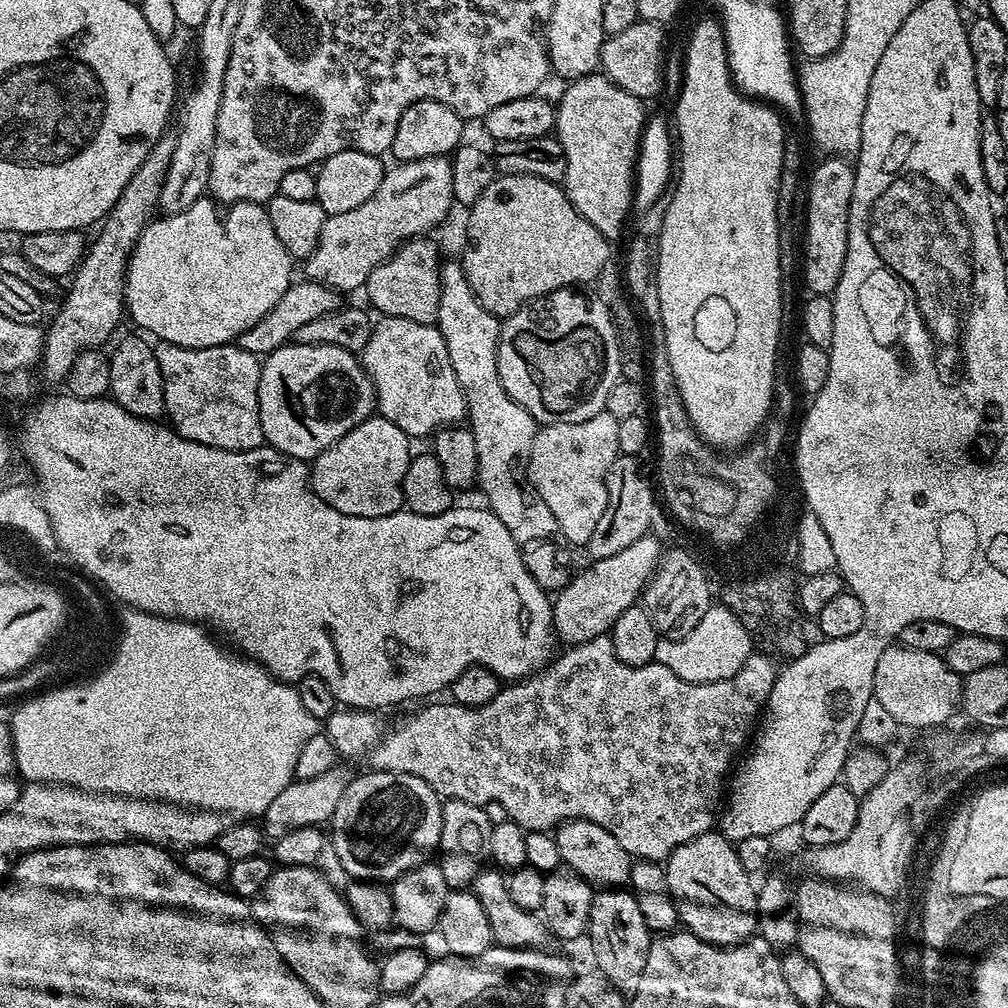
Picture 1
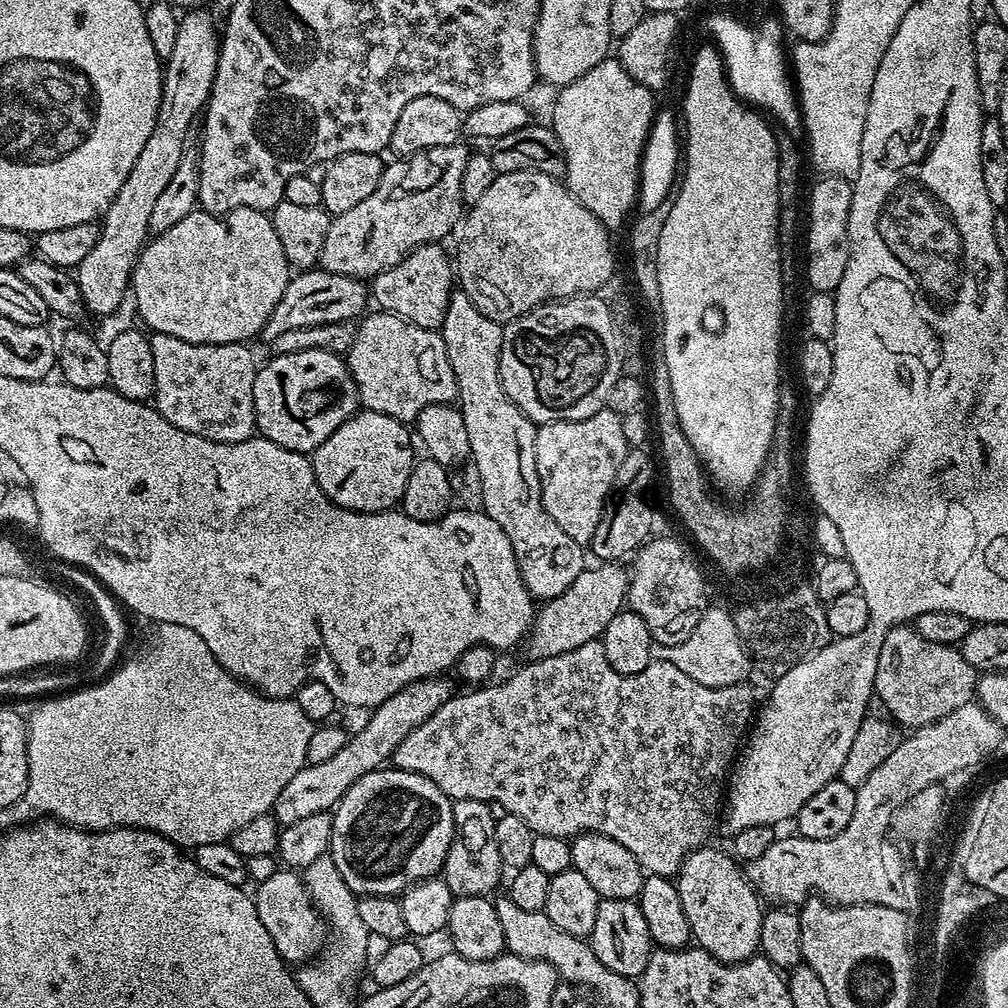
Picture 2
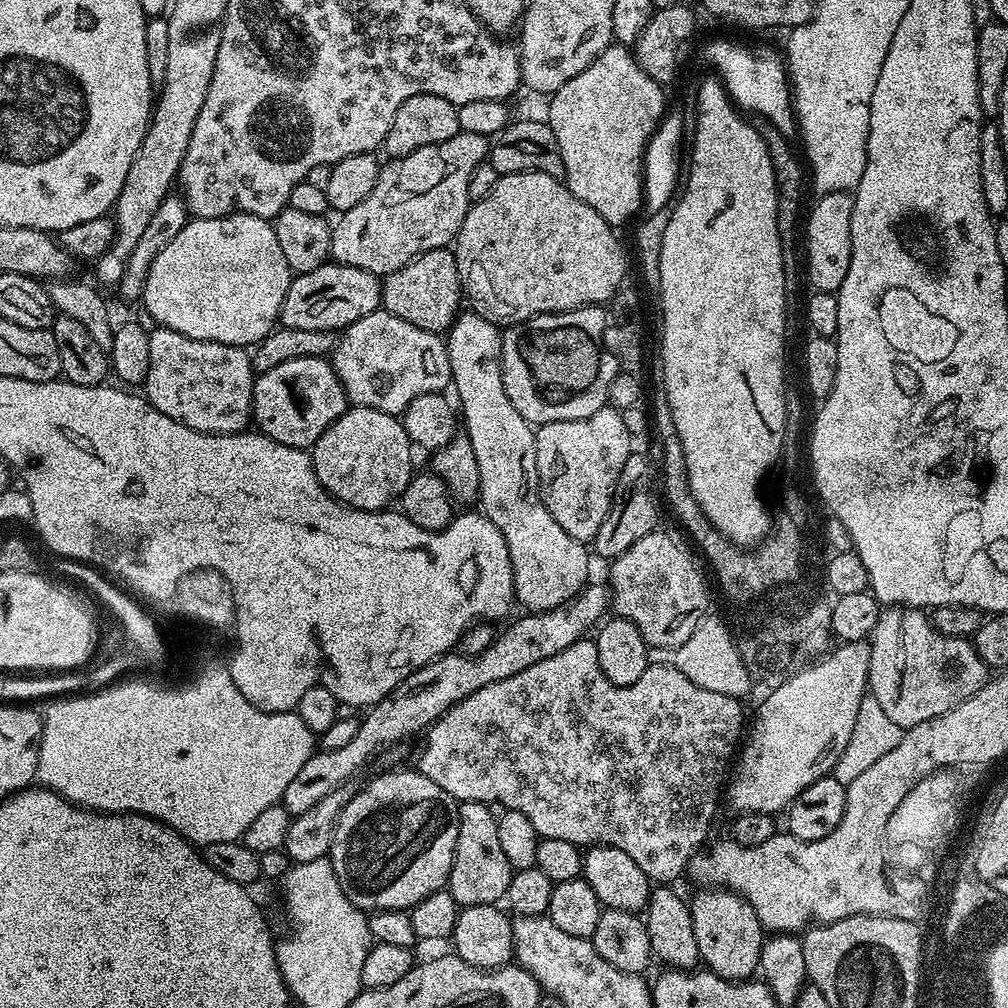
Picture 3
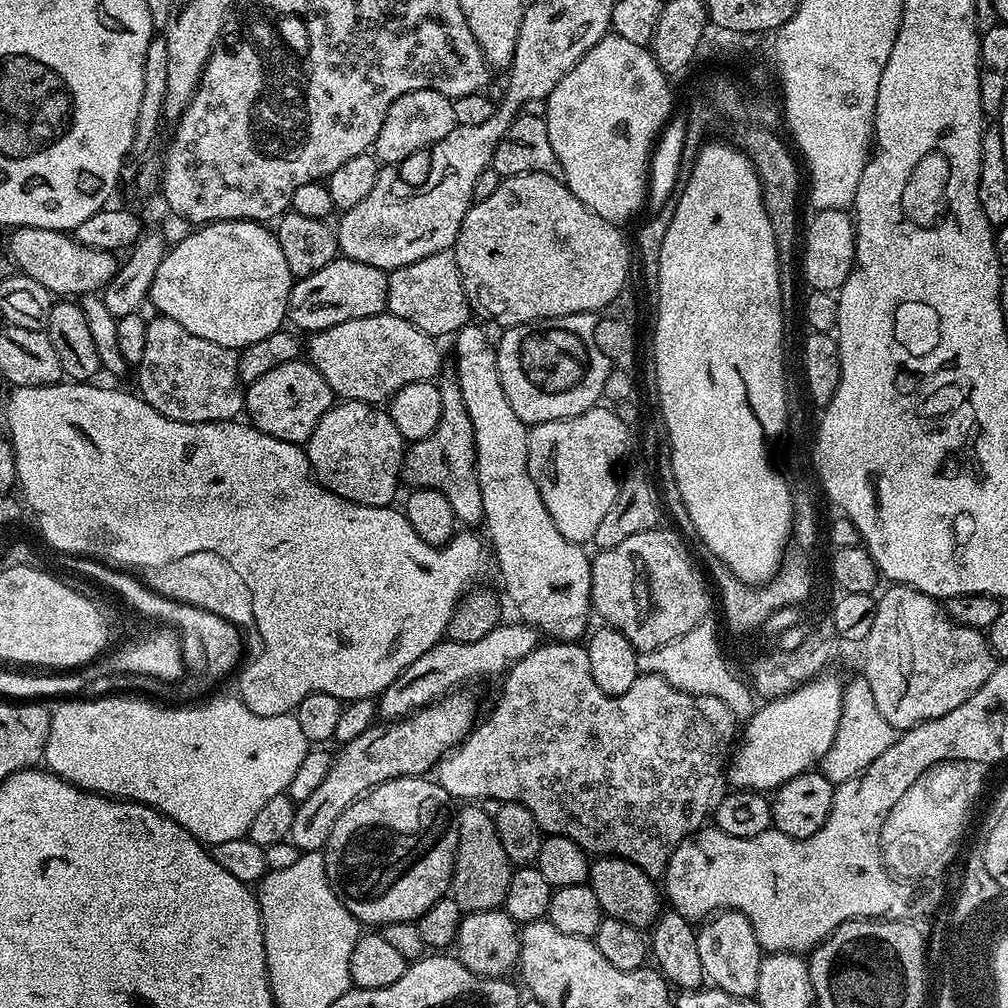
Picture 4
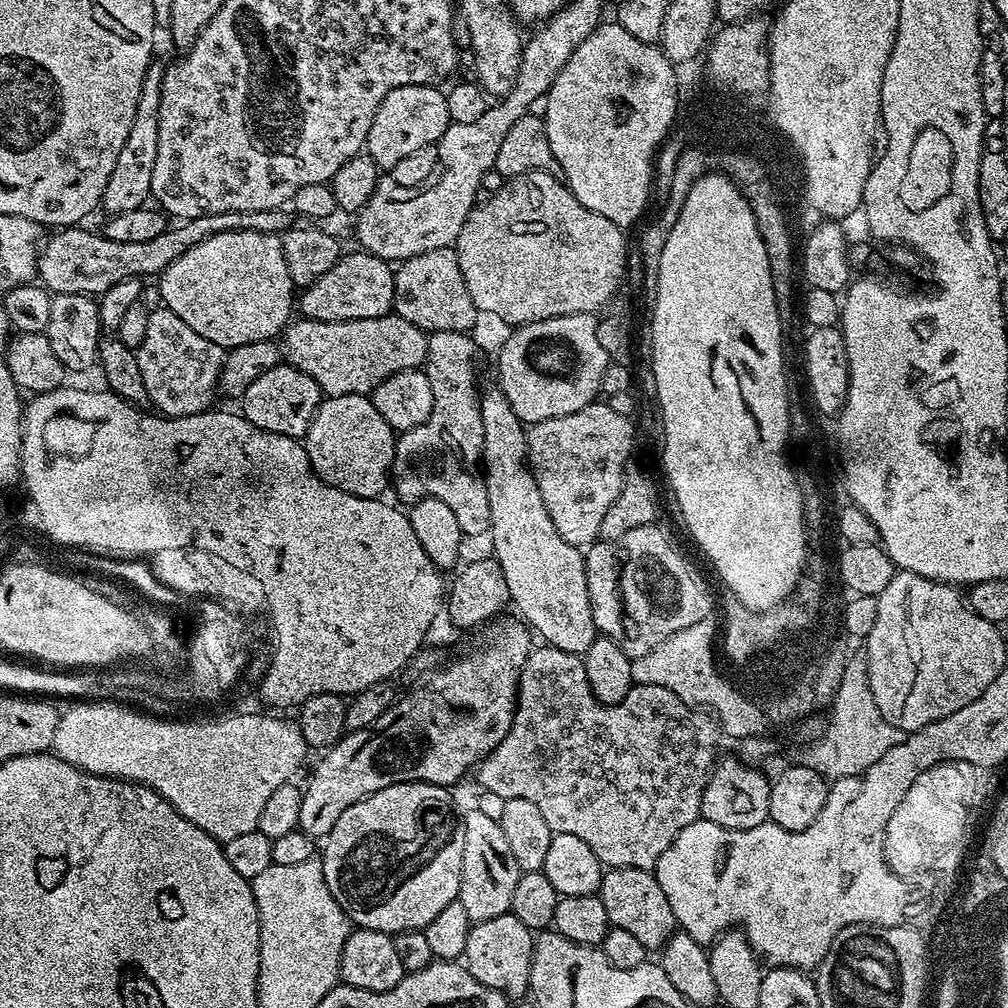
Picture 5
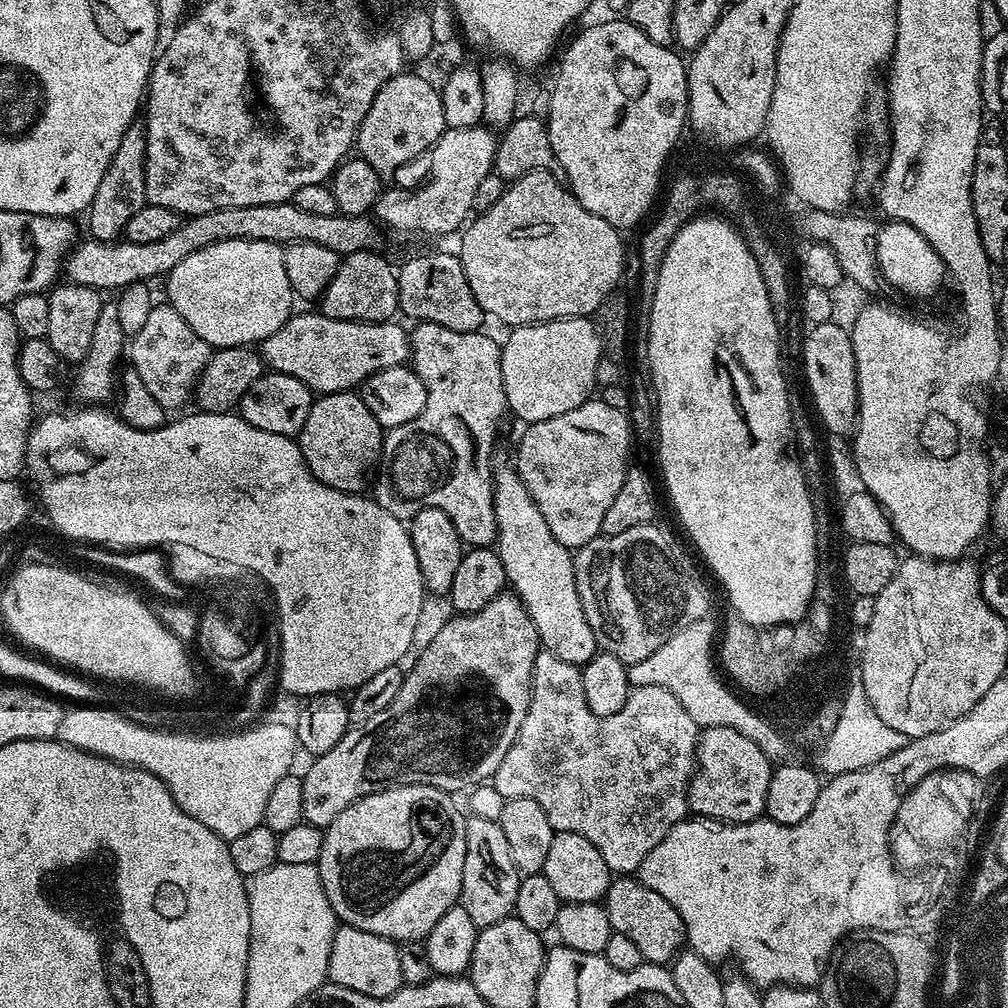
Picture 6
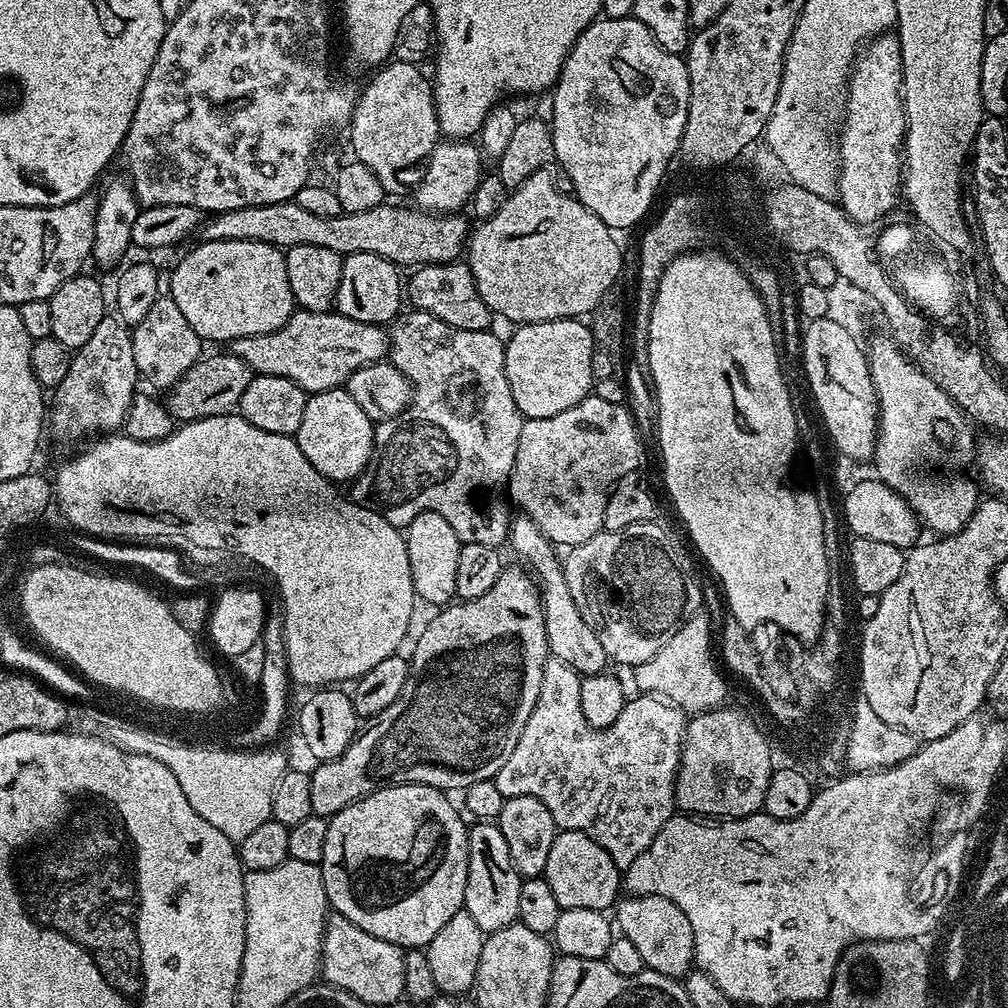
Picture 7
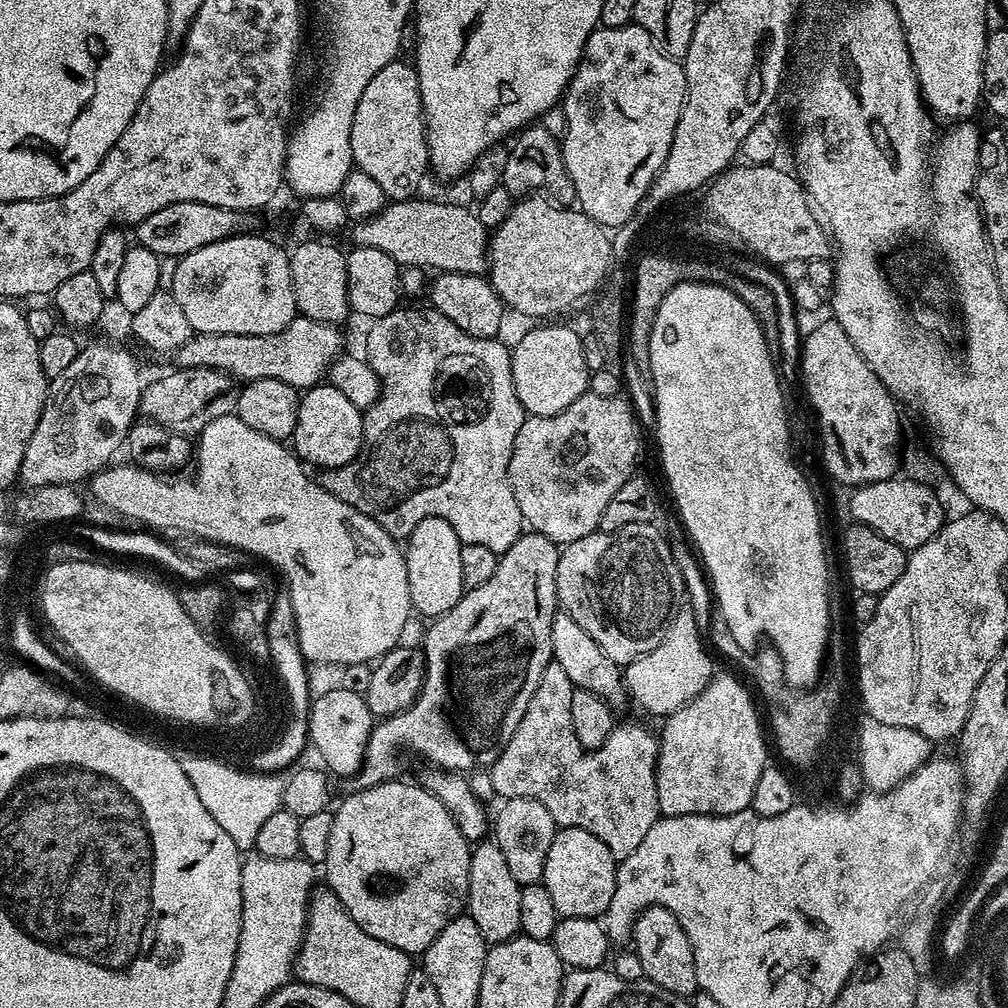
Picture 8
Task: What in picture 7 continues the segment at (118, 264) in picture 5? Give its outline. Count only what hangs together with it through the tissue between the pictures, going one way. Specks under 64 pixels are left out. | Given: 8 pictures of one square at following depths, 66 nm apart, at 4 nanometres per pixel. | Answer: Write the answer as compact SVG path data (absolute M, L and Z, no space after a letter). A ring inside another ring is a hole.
M287 200L209 215L201 223L198 236L203 242L266 242L281 250L294 246L326 246L326 250L334 250L342 258L365 252L378 254L397 266L451 264L465 255L466 245L470 240L470 224L462 217L460 214L425 212L415 206L399 208L396 204L385 202L374 206L374 210L362 210L362 214L346 212L338 218L321 218L302 210L302 206L298 206L292 200Z

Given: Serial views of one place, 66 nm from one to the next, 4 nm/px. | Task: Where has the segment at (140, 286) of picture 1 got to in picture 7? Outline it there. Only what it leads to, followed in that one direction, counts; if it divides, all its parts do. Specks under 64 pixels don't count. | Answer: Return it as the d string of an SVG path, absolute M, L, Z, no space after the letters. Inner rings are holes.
M223 240L222 242L200 242L197 248L181 262L180 268L172 272L170 295L178 302L178 310L190 326L194 326L201 341L225 340L231 342L247 336L261 336L278 330L292 317L294 301L290 282L286 278L284 252L266 242L249 240Z

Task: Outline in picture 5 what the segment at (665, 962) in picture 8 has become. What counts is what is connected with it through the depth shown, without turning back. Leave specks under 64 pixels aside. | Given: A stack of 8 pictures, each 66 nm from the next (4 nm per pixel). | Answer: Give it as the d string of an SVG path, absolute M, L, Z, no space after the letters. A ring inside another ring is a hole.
M609 868L600 883L599 898L606 906L606 918L613 928L626 930L638 938L646 950L659 950L677 931L676 912L670 910L670 901L662 894L655 875L646 868Z

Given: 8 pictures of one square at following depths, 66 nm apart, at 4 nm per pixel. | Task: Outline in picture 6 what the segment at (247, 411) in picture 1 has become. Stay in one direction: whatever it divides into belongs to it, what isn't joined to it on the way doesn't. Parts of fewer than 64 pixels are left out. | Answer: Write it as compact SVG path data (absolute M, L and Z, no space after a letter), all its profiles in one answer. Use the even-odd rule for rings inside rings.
M156 302L153 303L142 330L138 330L138 334L131 337L126 356L127 359L132 359L129 360L130 367L138 370L138 378L142 378L146 390L150 390L150 395L165 410L172 410L182 407L187 400L189 403L196 380L207 366L213 351L205 340L198 338L198 334L190 330L190 326L186 326L186 318L182 318L178 310L174 310L167 302Z

